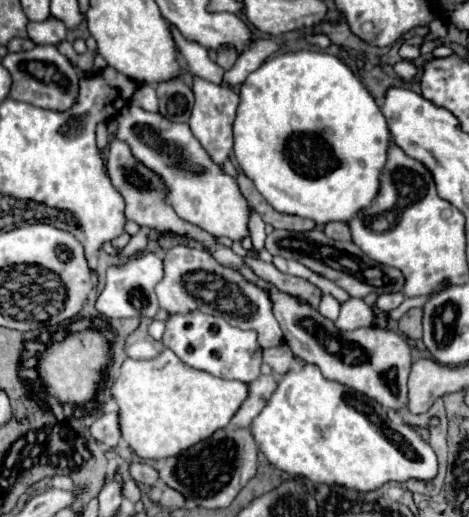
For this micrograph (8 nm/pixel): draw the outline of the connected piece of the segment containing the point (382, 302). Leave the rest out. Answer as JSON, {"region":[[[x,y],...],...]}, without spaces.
{"region":[[[394,294],[394,296],[378,296],[376,306],[378,306],[378,310],[382,310],[382,312],[390,312],[390,310],[398,308],[398,306],[402,304],[402,300],[404,300],[402,294]]]}

